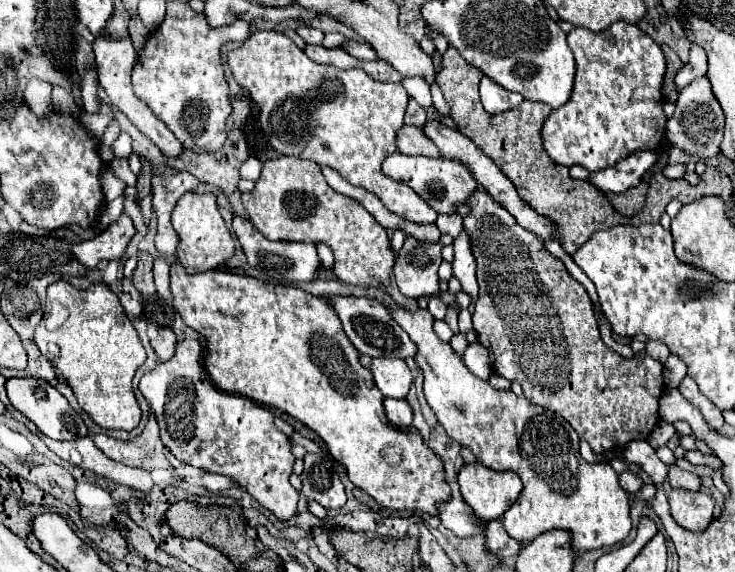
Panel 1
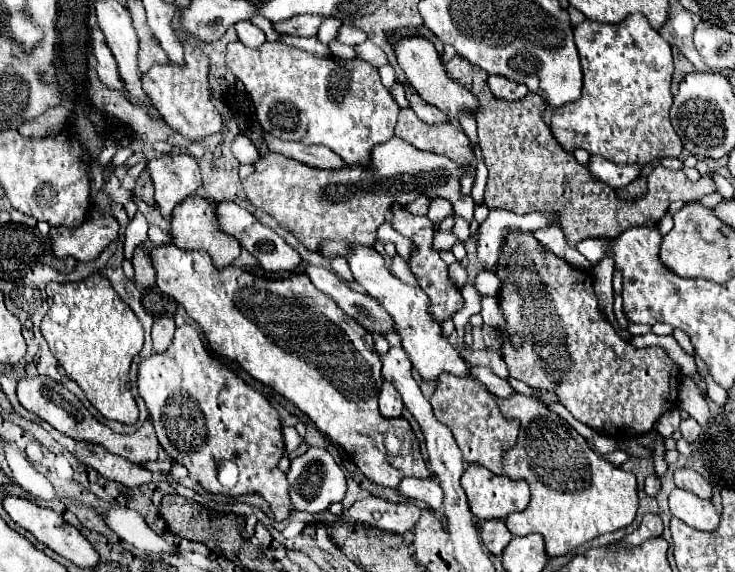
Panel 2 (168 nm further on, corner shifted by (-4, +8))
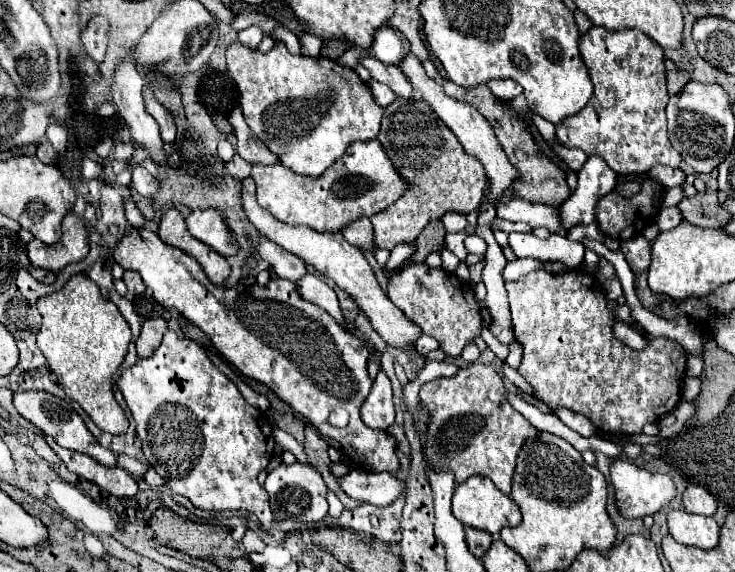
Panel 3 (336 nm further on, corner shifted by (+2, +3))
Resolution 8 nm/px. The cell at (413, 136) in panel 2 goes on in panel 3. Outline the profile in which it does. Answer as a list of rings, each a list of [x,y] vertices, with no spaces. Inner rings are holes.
[[[395,98],[383,112],[377,140],[409,188],[393,206],[371,218],[375,248],[393,250],[401,242],[413,242],[431,220],[439,220],[447,212],[471,214],[477,210],[485,192],[485,170],[473,156],[461,150],[457,136],[429,110],[423,98]]]

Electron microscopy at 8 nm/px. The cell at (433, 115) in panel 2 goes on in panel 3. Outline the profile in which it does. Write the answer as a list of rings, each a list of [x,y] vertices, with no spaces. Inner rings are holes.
[[[373,56],[359,58],[359,64],[369,70],[373,80],[389,86],[397,96],[401,96],[401,98],[411,98],[413,96],[413,88],[409,84],[409,80],[405,78],[405,74],[397,66],[387,66]]]

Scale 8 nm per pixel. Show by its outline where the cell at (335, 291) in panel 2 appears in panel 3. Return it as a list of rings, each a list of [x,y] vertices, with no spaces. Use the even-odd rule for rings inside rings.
[[[261,236],[259,246],[255,250],[263,260],[267,260],[273,266],[273,270],[277,272],[279,278],[287,278],[291,282],[297,282],[297,280],[303,278],[305,262],[301,258],[297,258],[295,254],[287,252],[285,248],[277,246],[275,242]]]

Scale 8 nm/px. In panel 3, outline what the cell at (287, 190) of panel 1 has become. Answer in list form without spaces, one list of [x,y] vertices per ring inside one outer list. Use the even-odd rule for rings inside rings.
[[[379,140],[353,142],[347,154],[343,154],[319,178],[299,176],[289,172],[283,164],[255,164],[251,176],[257,184],[259,206],[263,206],[277,220],[287,224],[305,224],[319,232],[341,232],[341,226],[357,218],[371,218],[373,214],[391,206],[407,190],[407,184],[393,168]]]

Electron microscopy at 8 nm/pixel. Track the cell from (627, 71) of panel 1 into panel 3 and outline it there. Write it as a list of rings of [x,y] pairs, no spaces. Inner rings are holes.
[[[593,26],[587,34],[581,36],[581,56],[591,72],[591,82],[595,92],[587,106],[575,114],[565,118],[557,128],[557,138],[567,148],[581,148],[587,156],[601,156],[617,174],[645,174],[655,164],[679,168],[681,156],[671,146],[667,138],[667,118],[665,106],[669,102],[667,86],[665,86],[665,56],[663,48],[653,42],[641,30],[619,30],[609,32],[605,28]]]

